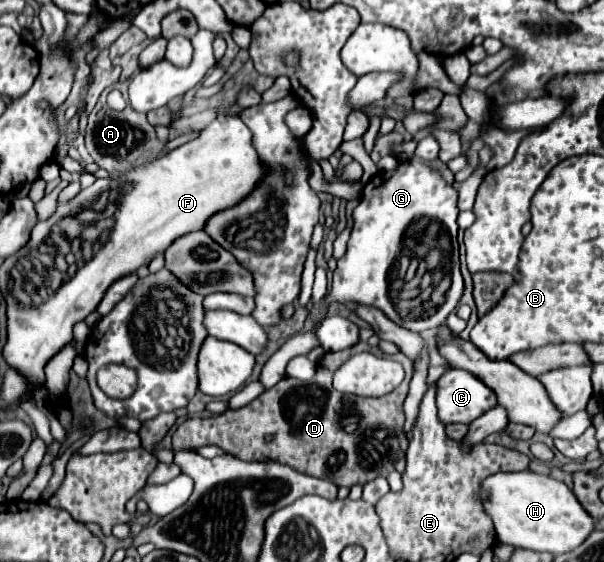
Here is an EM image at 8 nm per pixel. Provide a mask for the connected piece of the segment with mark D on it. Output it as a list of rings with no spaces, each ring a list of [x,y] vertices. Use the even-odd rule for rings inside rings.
[[[353,346],[343,352],[325,352],[317,362],[315,376],[307,382],[287,376],[243,408],[227,410],[211,418],[187,418],[173,434],[173,452],[197,452],[197,448],[213,444],[245,462],[277,460],[299,472],[327,478],[337,486],[349,488],[353,484],[367,484],[377,476],[389,476],[395,470],[397,458],[407,452],[403,400],[409,392],[413,364],[403,354],[395,354],[395,360],[401,362],[405,370],[403,382],[381,398],[359,398],[341,394],[331,386],[335,370],[353,354]],[[265,434],[273,434],[271,444],[265,442]]]

